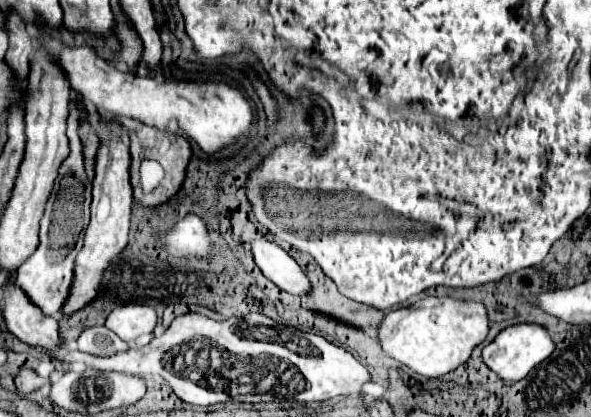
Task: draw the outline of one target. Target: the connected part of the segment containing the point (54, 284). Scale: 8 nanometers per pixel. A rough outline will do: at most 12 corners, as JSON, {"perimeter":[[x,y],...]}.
{"perimeter":[[71,94],[69,156],[17,270],[47,316],[69,298],[89,224],[91,180]]}

